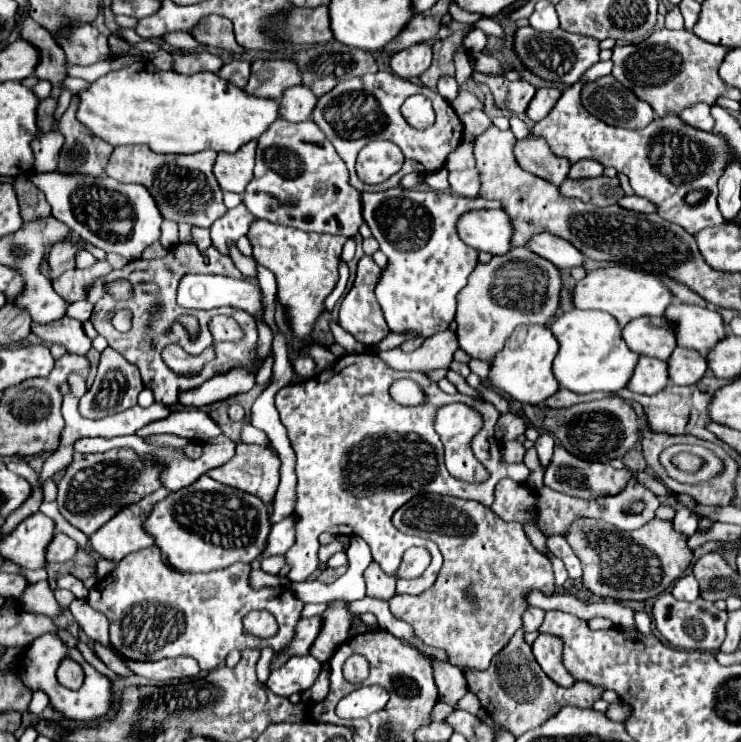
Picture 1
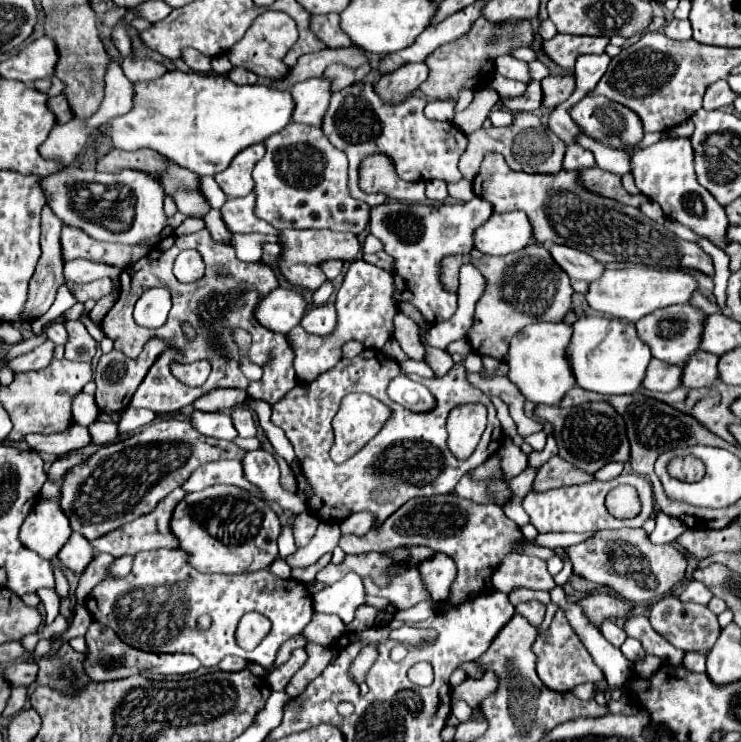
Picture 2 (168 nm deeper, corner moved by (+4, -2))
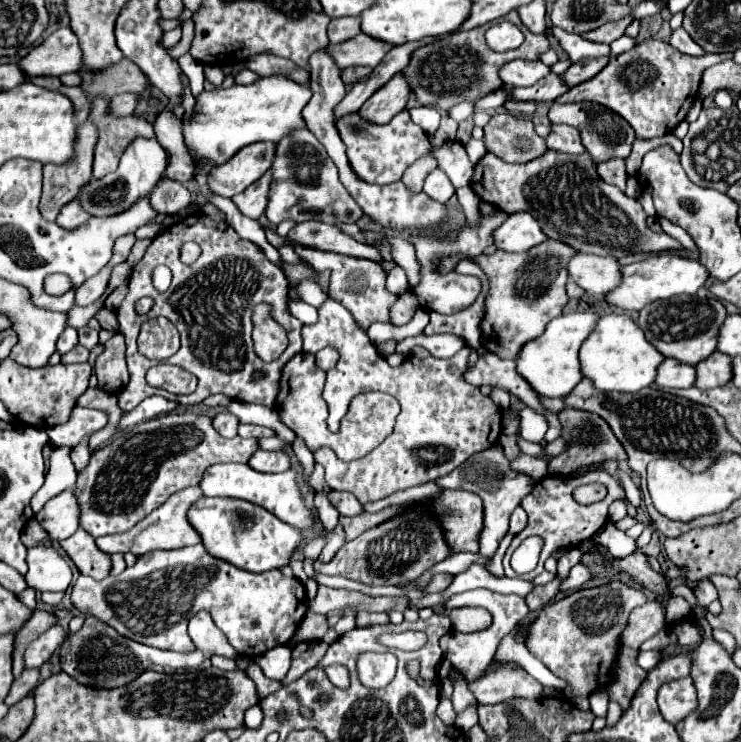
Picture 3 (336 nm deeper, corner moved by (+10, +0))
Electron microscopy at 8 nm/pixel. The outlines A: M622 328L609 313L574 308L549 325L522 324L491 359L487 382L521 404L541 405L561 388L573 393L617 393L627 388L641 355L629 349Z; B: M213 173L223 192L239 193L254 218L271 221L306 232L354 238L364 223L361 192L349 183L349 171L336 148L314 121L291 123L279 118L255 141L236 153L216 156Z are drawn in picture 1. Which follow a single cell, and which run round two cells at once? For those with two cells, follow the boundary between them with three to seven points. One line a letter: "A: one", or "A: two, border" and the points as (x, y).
A: two, border (548, 325), (559, 344), (552, 361), (552, 372), (561, 387)
B: two, border (257, 140), (252, 177), (245, 186), (243, 195)

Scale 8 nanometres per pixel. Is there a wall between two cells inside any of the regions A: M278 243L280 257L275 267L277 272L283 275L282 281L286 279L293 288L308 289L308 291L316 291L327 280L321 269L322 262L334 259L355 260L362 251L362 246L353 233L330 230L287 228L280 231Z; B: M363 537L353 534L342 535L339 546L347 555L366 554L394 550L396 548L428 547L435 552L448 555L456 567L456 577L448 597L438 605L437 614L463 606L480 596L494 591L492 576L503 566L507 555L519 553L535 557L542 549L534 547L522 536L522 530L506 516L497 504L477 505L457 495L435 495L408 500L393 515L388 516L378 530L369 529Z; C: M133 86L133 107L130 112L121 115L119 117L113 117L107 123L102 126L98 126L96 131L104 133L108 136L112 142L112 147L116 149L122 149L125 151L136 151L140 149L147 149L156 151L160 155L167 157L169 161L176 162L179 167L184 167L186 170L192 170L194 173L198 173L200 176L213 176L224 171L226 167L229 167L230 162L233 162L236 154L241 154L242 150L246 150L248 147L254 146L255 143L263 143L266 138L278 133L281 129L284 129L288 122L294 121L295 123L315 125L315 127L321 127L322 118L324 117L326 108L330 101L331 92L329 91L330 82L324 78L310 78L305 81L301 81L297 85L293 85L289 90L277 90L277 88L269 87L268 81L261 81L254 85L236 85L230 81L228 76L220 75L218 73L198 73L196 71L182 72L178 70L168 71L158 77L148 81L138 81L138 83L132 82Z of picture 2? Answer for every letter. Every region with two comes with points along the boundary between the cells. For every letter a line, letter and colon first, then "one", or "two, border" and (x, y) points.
A: one
B: one
C: two, border (289, 90), (289, 95), (293, 101), (291, 119)

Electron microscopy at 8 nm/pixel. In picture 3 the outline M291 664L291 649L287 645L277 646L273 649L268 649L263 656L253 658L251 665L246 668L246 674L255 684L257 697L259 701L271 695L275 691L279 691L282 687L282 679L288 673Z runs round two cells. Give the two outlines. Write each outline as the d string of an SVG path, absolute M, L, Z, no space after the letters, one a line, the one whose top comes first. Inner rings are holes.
M287 645L268 649L263 656L253 658L253 663L259 665L260 670L268 679L281 681L288 673L291 664L291 649Z
M253 661L251 662L251 665L246 668L246 674L255 684L259 701L262 701L263 698L271 695L275 691L279 691L282 687L281 681L275 681L265 677L264 673L259 668L259 665L253 663Z

